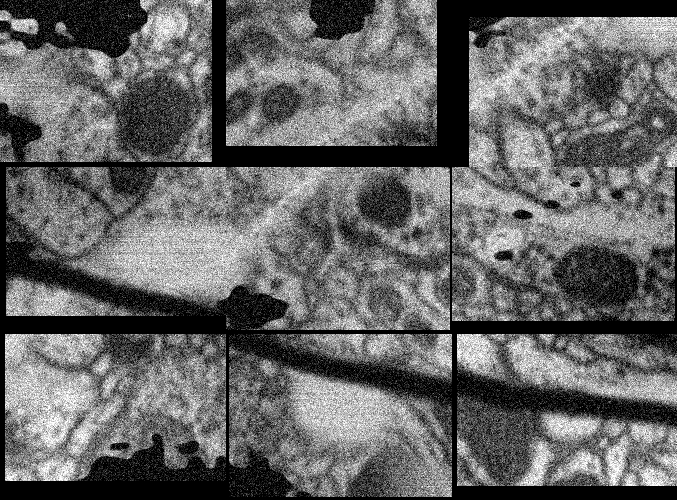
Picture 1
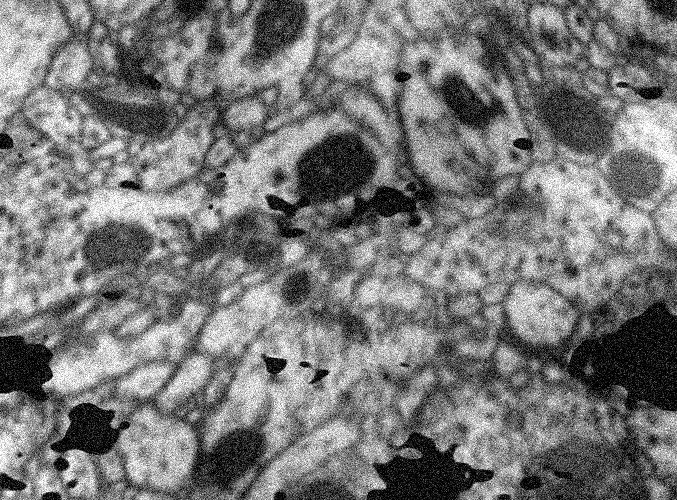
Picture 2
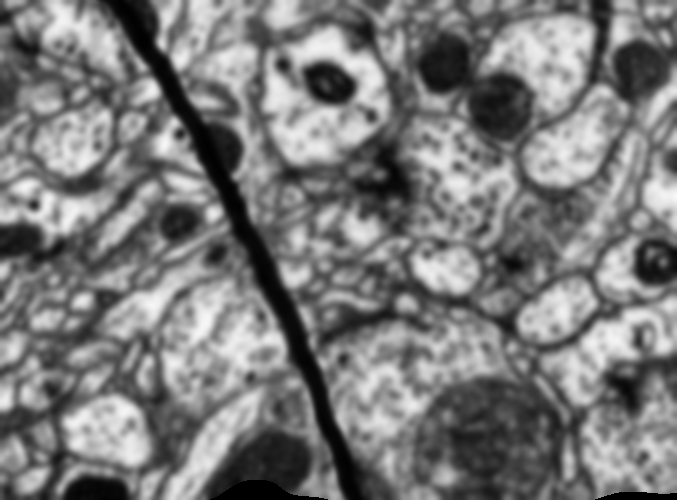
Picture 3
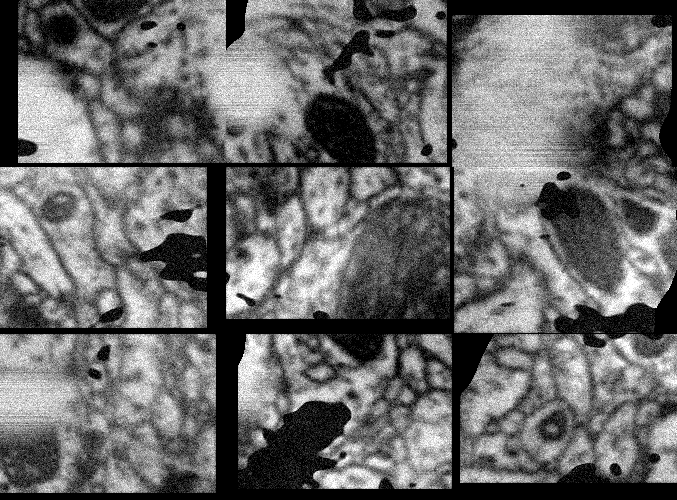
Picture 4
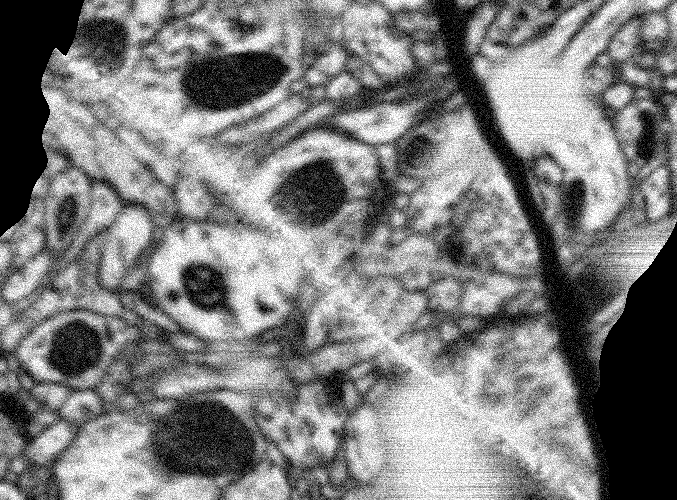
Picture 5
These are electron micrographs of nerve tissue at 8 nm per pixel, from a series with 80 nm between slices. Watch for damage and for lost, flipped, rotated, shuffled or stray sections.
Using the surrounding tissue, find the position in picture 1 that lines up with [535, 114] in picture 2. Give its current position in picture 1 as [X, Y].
[196, 118]

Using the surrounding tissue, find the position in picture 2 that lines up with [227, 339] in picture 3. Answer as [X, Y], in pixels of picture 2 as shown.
[293, 378]

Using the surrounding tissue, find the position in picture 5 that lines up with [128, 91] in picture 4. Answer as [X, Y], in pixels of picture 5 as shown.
[274, 367]

